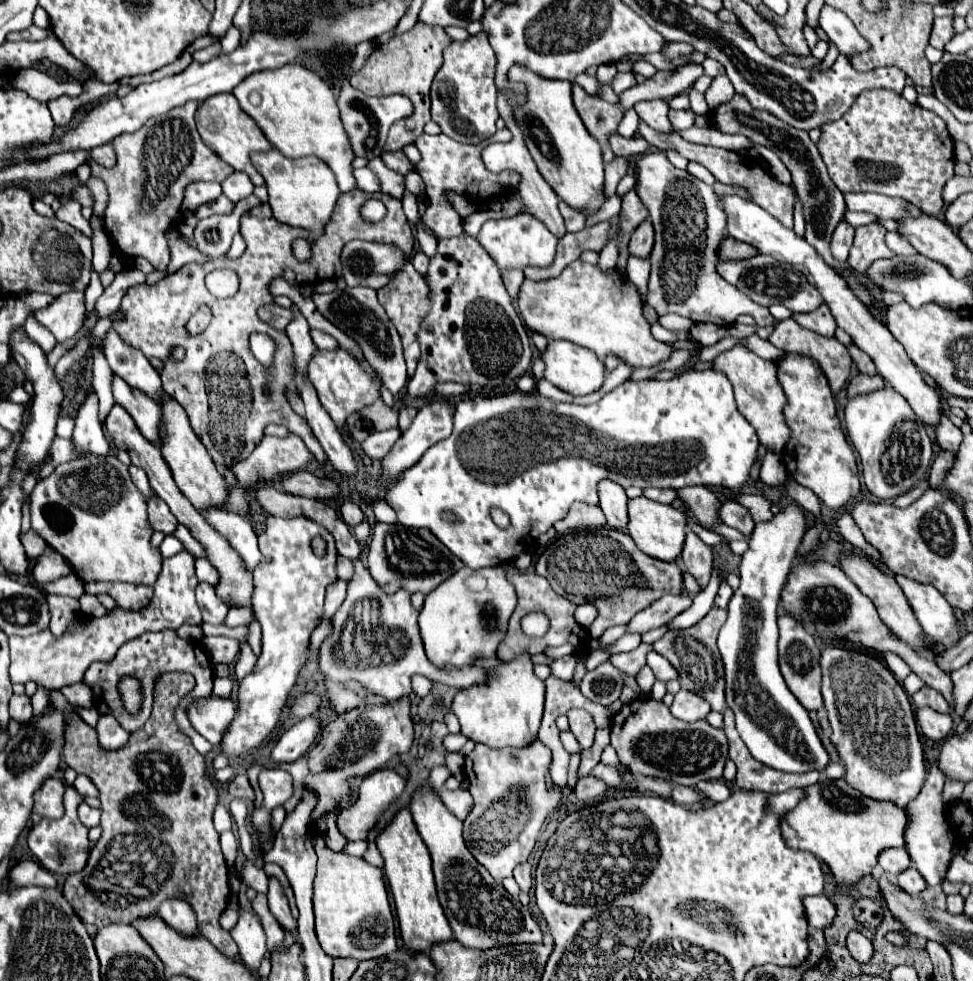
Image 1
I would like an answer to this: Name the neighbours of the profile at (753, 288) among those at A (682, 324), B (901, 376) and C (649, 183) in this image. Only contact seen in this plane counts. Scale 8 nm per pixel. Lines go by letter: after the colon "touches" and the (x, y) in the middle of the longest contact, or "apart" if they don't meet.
A: apart
B: touches (796, 271)
C: touches (736, 288)

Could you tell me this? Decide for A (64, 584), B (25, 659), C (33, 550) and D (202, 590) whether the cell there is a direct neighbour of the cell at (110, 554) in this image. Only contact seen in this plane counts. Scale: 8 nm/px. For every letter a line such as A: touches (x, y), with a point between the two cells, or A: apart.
A: touches (78, 577)
B: touches (159, 573)
C: touches (40, 536)
D: apart

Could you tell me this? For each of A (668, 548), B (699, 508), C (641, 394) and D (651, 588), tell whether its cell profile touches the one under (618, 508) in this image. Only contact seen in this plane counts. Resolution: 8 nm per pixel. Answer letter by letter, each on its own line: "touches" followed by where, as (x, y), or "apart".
A: touches (627, 508)
B: apart
C: touches (610, 481)
D: touches (616, 529)

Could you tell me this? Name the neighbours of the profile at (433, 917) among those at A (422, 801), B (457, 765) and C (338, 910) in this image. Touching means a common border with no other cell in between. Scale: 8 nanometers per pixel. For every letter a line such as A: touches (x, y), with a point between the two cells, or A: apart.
A: touches (432, 873)
B: apart
C: touches (383, 875)

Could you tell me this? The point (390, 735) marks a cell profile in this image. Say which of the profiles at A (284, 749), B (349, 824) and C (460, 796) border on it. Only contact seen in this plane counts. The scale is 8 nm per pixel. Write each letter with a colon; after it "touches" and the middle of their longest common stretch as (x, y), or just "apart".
A: touches (299, 757)
B: touches (376, 770)
C: apart

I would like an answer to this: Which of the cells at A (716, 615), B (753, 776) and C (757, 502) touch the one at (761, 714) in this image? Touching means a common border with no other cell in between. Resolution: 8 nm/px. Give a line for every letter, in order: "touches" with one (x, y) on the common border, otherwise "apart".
A: touches (721, 657)
B: touches (756, 758)
C: touches (765, 521)

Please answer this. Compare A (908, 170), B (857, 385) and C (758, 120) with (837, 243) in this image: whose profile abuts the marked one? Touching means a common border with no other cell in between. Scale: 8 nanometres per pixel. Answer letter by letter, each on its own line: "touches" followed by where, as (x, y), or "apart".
A: apart
B: apart
C: touches (830, 247)

